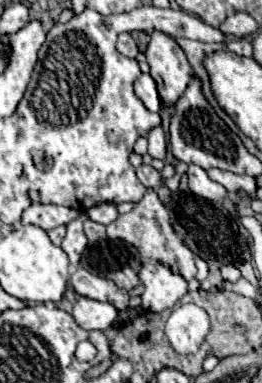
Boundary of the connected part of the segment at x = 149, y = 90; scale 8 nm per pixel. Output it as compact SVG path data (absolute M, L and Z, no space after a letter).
M141 74L137 78L135 94L141 98L141 102L145 104L147 110L151 110L151 112L161 110L161 98L157 94L157 86L155 86L155 80L151 78L151 74Z

